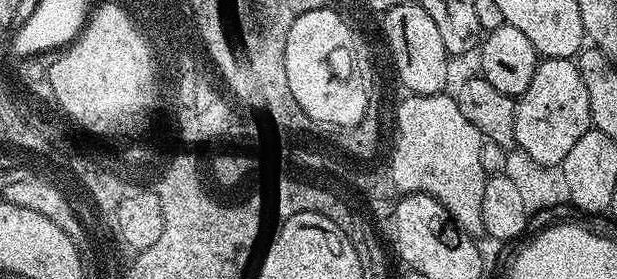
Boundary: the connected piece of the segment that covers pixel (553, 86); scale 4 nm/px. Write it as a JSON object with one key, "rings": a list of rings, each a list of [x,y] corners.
{"rings":[[[567,57],[543,58],[534,71],[534,79],[530,79],[530,87],[526,87],[526,91],[516,102],[516,148],[526,151],[536,164],[563,166],[566,155],[570,155],[570,150],[574,148],[574,143],[578,143],[578,139],[582,139],[582,135],[586,135],[586,131],[591,128],[590,98],[586,96],[586,83],[582,83],[580,68],[575,60]]]}

